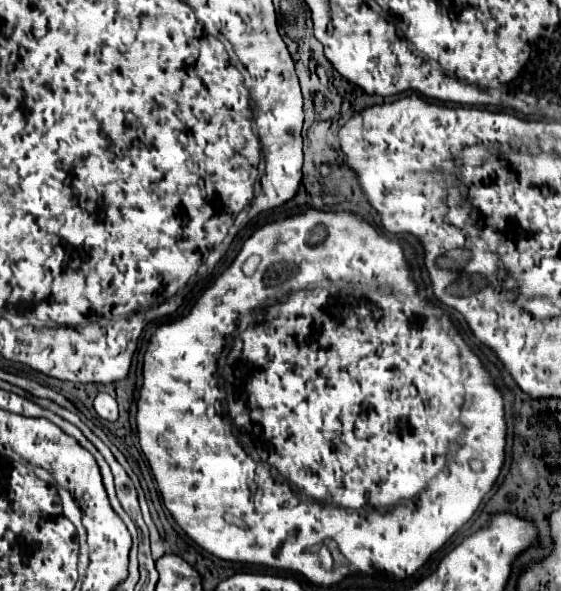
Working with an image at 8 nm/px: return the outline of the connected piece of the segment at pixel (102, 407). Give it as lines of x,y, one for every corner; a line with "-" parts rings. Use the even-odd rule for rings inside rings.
98,393
96,395
96,399
94,399
94,409
96,409
96,413
102,417
102,419
106,419
106,421
116,421
118,419
118,403
116,403
116,399
112,397
112,395
108,395
108,393

